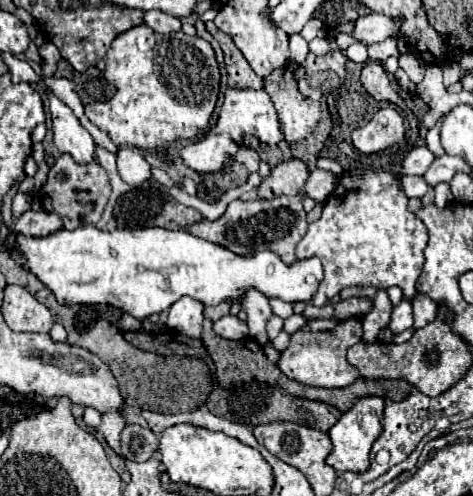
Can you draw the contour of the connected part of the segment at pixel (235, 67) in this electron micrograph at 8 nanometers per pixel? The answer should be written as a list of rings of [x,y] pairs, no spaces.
[[[213,22],[205,24],[207,30],[211,32],[211,36],[219,42],[223,54],[225,54],[225,68],[227,68],[227,84],[231,88],[263,88],[263,80],[251,70],[251,66],[247,66],[247,60],[243,58],[243,54],[239,54],[239,48],[235,46],[235,42],[231,42],[231,38],[227,38],[227,34],[223,34]]]

